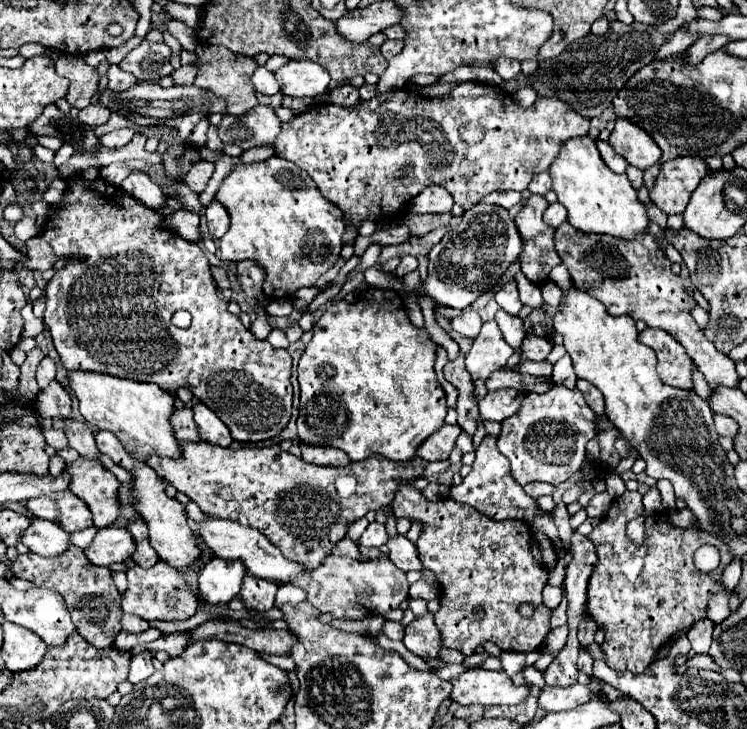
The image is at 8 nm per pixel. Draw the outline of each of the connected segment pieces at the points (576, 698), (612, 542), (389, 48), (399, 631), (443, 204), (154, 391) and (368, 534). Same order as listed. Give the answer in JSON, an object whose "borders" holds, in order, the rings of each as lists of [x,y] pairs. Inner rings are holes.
{"borders":[[[[591,677],[589,685],[575,683],[571,687],[543,687],[539,707],[543,707],[547,713],[575,709],[579,707],[579,703],[587,703],[591,695],[601,695],[601,685],[603,685],[601,679]]],[[[625,491],[621,497],[615,497],[607,515],[587,537],[595,543],[599,555],[595,571],[587,583],[587,615],[593,617],[599,629],[605,631],[605,641],[603,641],[605,663],[615,671],[643,673],[647,665],[655,659],[655,653],[661,645],[669,643],[673,635],[689,631],[695,621],[705,619],[707,601],[715,591],[721,591],[719,579],[727,563],[731,562],[729,547],[725,543],[719,543],[717,537],[703,533],[699,529],[673,527],[665,515],[659,515],[659,519],[645,515],[639,491]],[[641,515],[645,517],[645,543],[643,547],[637,547],[627,537],[627,523]],[[701,545],[715,545],[719,549],[721,559],[717,571],[703,573],[693,565],[693,553]]],[[[387,39],[387,41],[381,45],[381,53],[383,53],[387,59],[395,57],[397,53],[401,53],[401,49],[403,49],[403,41],[391,41],[391,39]]],[[[385,621],[385,625],[383,625],[381,631],[389,639],[395,639],[395,641],[401,641],[403,639],[403,625],[397,623],[397,621]]],[[[427,187],[409,203],[411,213],[447,213],[453,207],[453,197],[443,187]]],[[[67,371],[69,387],[75,391],[81,415],[87,423],[97,429],[111,431],[127,447],[131,455],[145,461],[149,455],[157,453],[163,457],[179,457],[177,439],[169,423],[173,411],[173,395],[163,391],[155,383],[141,383],[131,379],[119,379],[113,375],[103,375],[95,371]]],[[[369,523],[369,527],[365,529],[365,533],[359,537],[359,545],[363,547],[381,547],[387,543],[387,531],[385,531],[385,525],[381,523]]]]}

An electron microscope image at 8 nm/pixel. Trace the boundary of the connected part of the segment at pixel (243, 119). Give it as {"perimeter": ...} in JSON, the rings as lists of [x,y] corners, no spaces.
{"perimeter":[[[259,105],[255,111],[239,117],[225,113],[217,129],[223,143],[239,145],[247,151],[259,145],[273,145],[281,131],[281,121],[271,107]]]}

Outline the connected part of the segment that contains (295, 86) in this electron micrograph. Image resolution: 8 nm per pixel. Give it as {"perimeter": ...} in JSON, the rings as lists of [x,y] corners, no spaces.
{"perimeter":[[[289,61],[279,71],[275,79],[281,85],[281,93],[289,97],[317,97],[327,91],[329,73],[313,61]]]}

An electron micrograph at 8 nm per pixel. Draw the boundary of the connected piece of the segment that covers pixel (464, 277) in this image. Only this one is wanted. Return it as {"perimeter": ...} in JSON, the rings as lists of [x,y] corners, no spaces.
{"perimeter":[[[475,205],[463,213],[463,221],[457,229],[445,235],[429,253],[427,279],[423,281],[423,293],[437,303],[453,309],[467,309],[483,293],[473,287],[491,287],[507,267],[521,253],[519,231],[509,217],[507,209],[495,205]]]}

